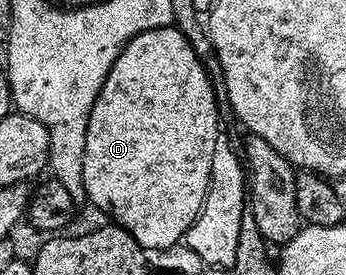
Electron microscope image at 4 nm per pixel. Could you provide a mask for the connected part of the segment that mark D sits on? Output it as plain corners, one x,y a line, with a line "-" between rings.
154,28
148,32
135,32
123,48
119,57
113,62
111,69
103,79
99,93
93,102
93,110
89,114
89,126
85,134
85,154
83,155
83,188
87,192
87,200
95,203
119,227
124,228
143,249
167,248
180,243
202,210
207,187
210,184
210,167
213,163
213,148
217,136
221,133
219,126
220,101
215,98
211,79
197,58
190,42
179,33
178,28

